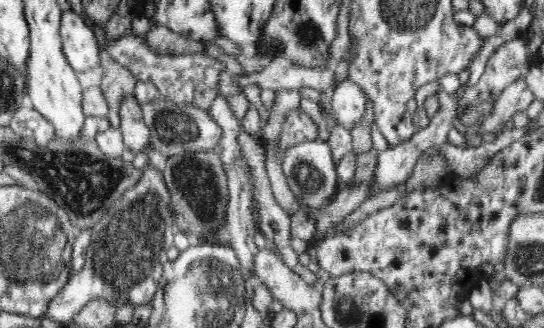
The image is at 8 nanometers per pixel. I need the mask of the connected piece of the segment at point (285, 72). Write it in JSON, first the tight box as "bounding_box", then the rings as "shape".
{"bounding_box":[236,57,335,91],"shape":[[[277,57],[267,63],[262,71],[254,74],[245,74],[236,78],[242,86],[256,84],[262,88],[274,91],[281,89],[299,90],[301,87],[310,87],[317,91],[330,91],[335,85],[333,68],[305,67],[292,64],[286,58]]]}

